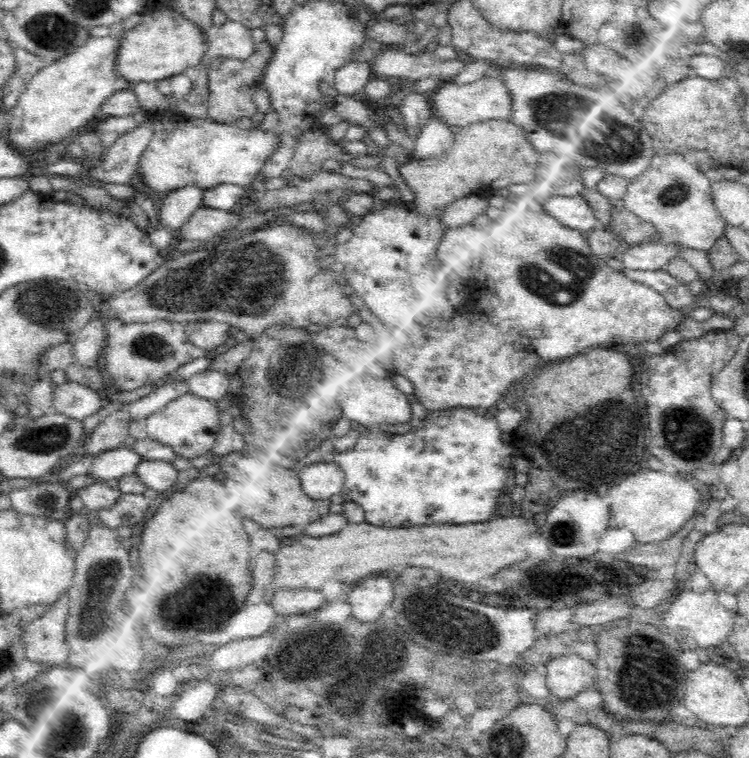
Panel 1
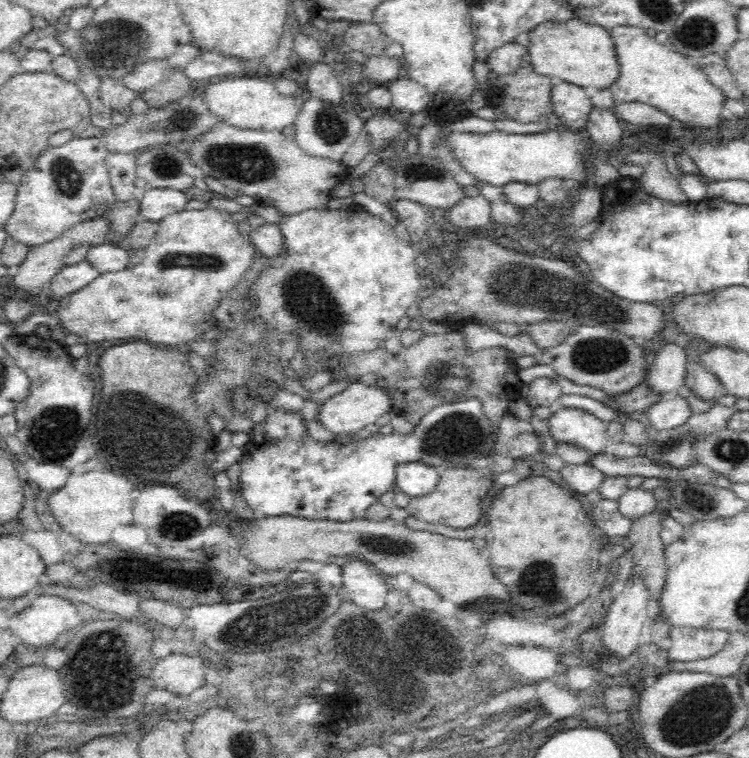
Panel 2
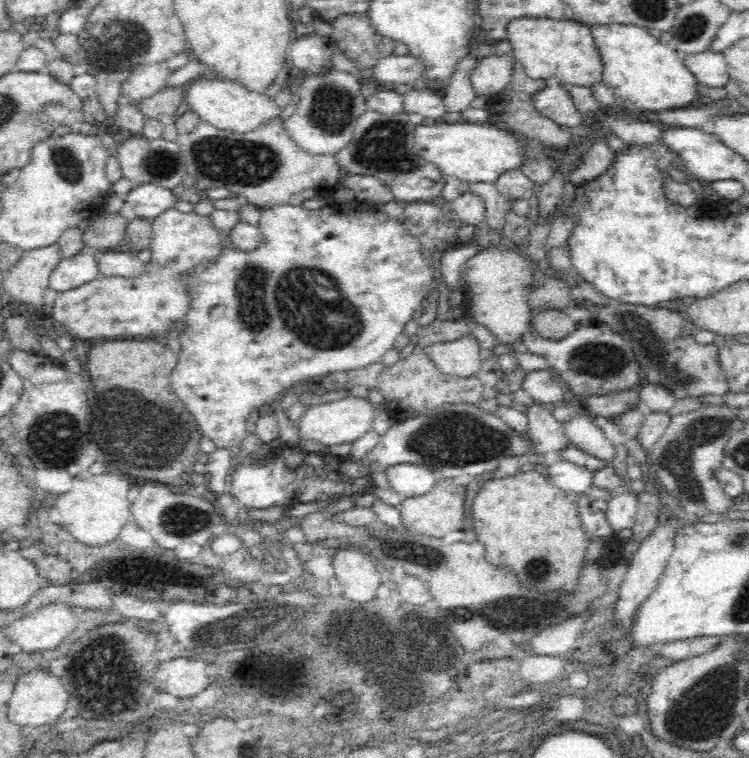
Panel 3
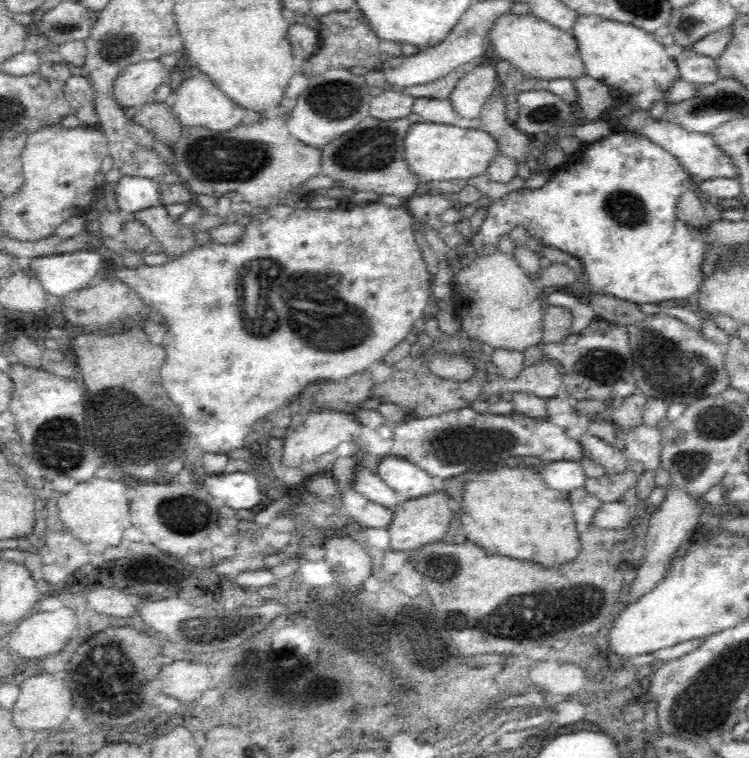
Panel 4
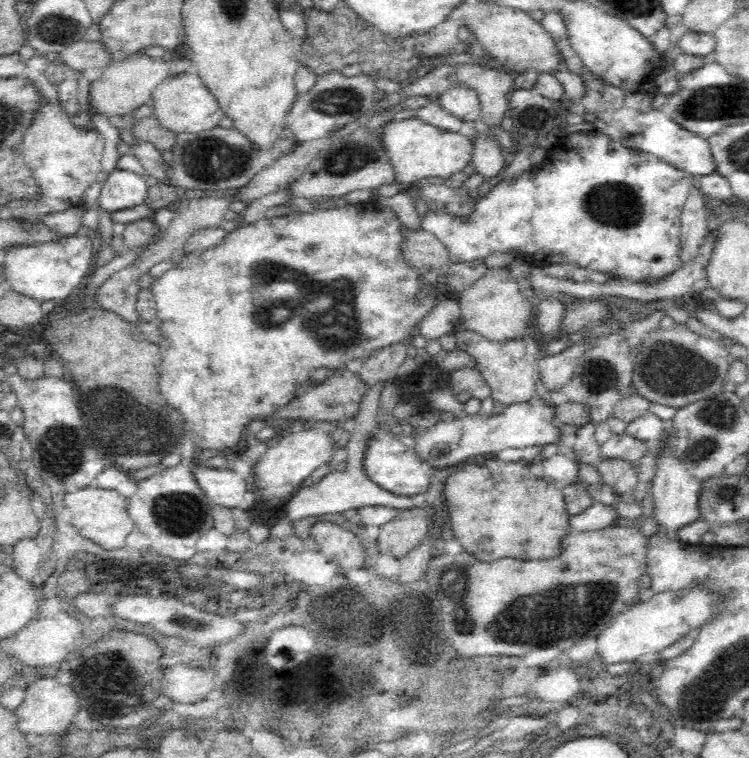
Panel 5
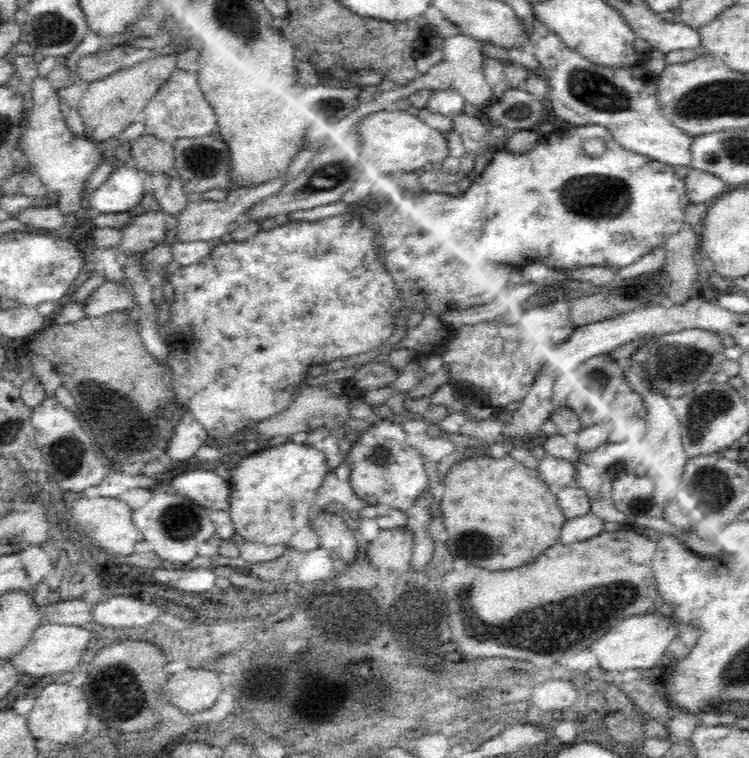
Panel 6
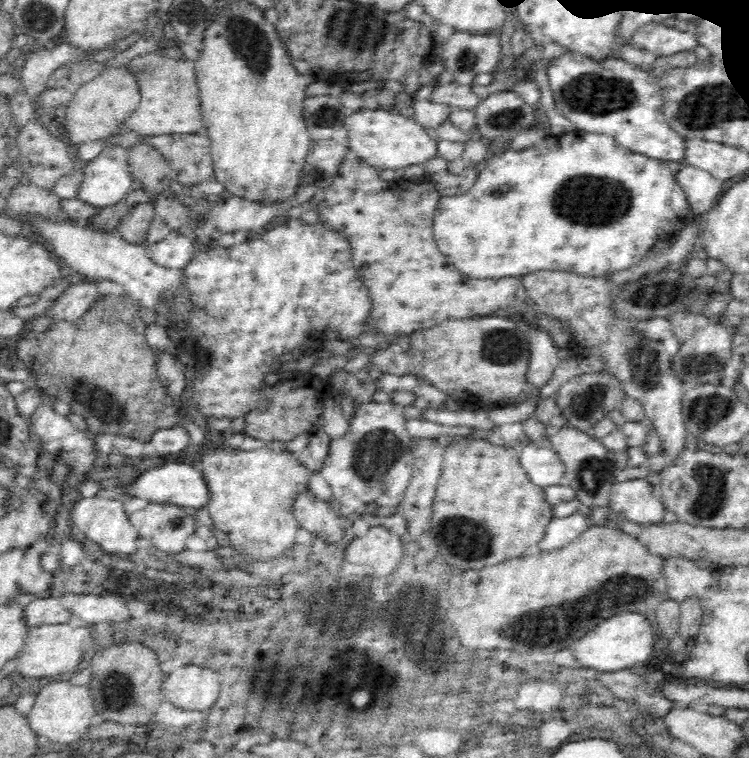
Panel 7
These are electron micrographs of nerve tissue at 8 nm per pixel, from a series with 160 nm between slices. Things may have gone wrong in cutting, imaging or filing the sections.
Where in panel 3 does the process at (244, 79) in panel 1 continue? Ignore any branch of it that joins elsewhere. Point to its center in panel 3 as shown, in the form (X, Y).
(513, 109)

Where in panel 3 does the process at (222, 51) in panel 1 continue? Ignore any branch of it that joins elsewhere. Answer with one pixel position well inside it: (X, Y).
(492, 74)

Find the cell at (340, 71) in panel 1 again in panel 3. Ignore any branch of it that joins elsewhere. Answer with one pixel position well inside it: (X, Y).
(423, 101)

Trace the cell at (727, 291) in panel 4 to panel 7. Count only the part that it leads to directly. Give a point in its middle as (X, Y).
(740, 222)

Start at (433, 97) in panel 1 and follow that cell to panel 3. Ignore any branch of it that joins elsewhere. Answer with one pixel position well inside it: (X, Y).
(223, 103)

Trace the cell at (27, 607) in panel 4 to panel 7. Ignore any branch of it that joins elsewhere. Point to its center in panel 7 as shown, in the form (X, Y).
(1, 635)

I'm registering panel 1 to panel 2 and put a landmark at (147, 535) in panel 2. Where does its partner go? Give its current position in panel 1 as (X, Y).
(597, 540)

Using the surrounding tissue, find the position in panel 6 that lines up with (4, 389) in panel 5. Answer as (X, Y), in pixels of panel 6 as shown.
(9, 393)

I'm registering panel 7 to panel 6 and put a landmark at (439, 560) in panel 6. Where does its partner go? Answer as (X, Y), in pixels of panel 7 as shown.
(434, 556)

